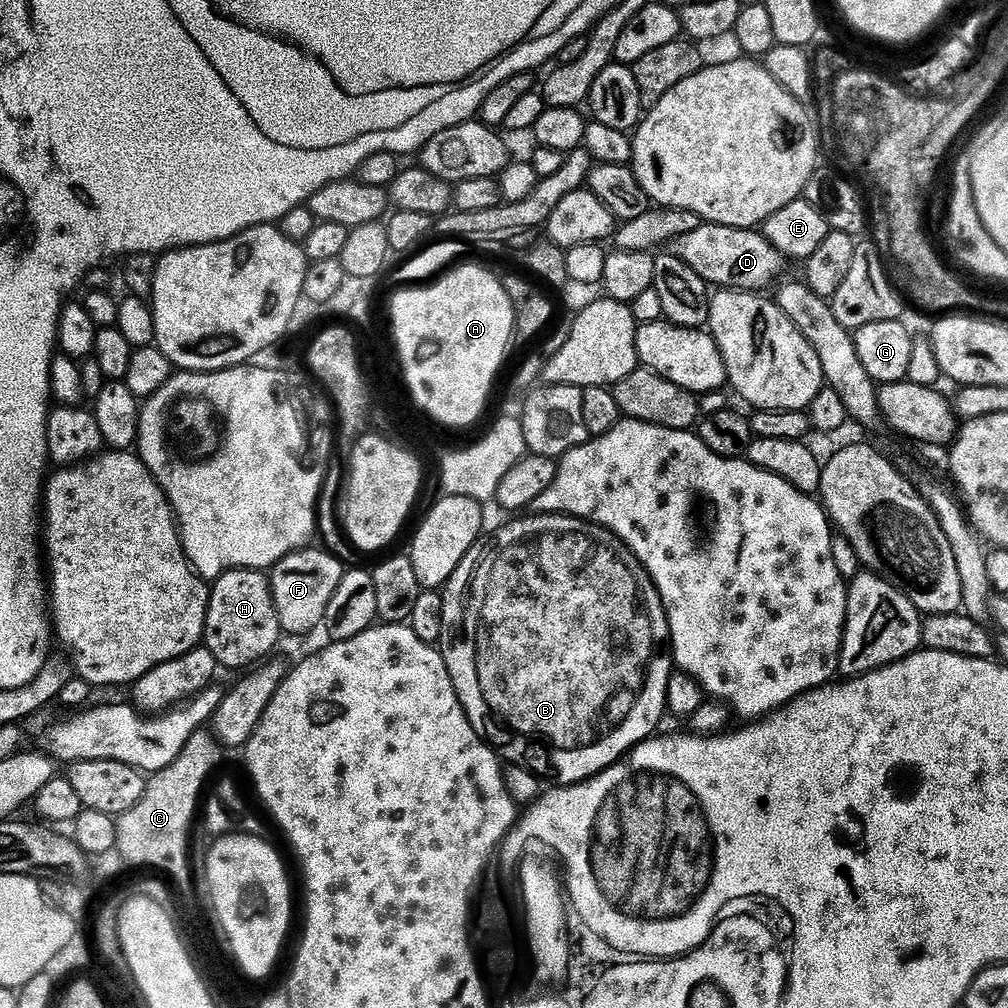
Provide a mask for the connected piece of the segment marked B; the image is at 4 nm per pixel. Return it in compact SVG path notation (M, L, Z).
M531 515L509 519L512 521L505 528L497 530L493 544L477 542L466 558L462 558L458 570L454 570L442 592L444 605L438 647L444 655L446 670L454 682L454 690L469 722L493 752L503 757L509 765L526 768L545 781L552 780L548 782L560 786L582 784L616 763L637 744L649 739L659 729L656 727L660 719L666 716L668 680L674 671L668 645L668 616L654 582L640 565L640 559L613 532L601 528L599 524L579 520L577 516Z

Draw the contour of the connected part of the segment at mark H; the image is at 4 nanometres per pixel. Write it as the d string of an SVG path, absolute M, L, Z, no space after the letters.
M234 568L223 572L208 593L208 613L204 627L203 647L214 654L217 665L248 670L271 657L276 643L282 639L276 607L272 601L272 585L263 571Z

